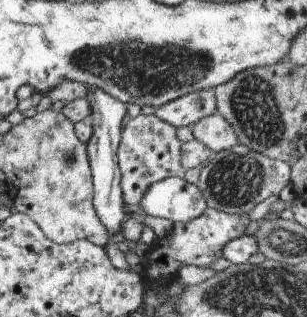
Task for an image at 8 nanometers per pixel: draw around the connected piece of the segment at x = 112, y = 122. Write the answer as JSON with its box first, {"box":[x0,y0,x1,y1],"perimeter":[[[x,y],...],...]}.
{"box":[85,87,127,241],"perimeter":[[[88,87],[87,101],[90,104],[91,114],[89,119],[92,121],[92,135],[85,144],[88,163],[92,182],[92,207],[101,224],[108,232],[110,241],[119,238],[119,229],[127,217],[122,192],[120,189],[120,172],[118,171],[116,152],[120,143],[123,117],[127,110],[126,104],[106,95],[98,88]]]}

